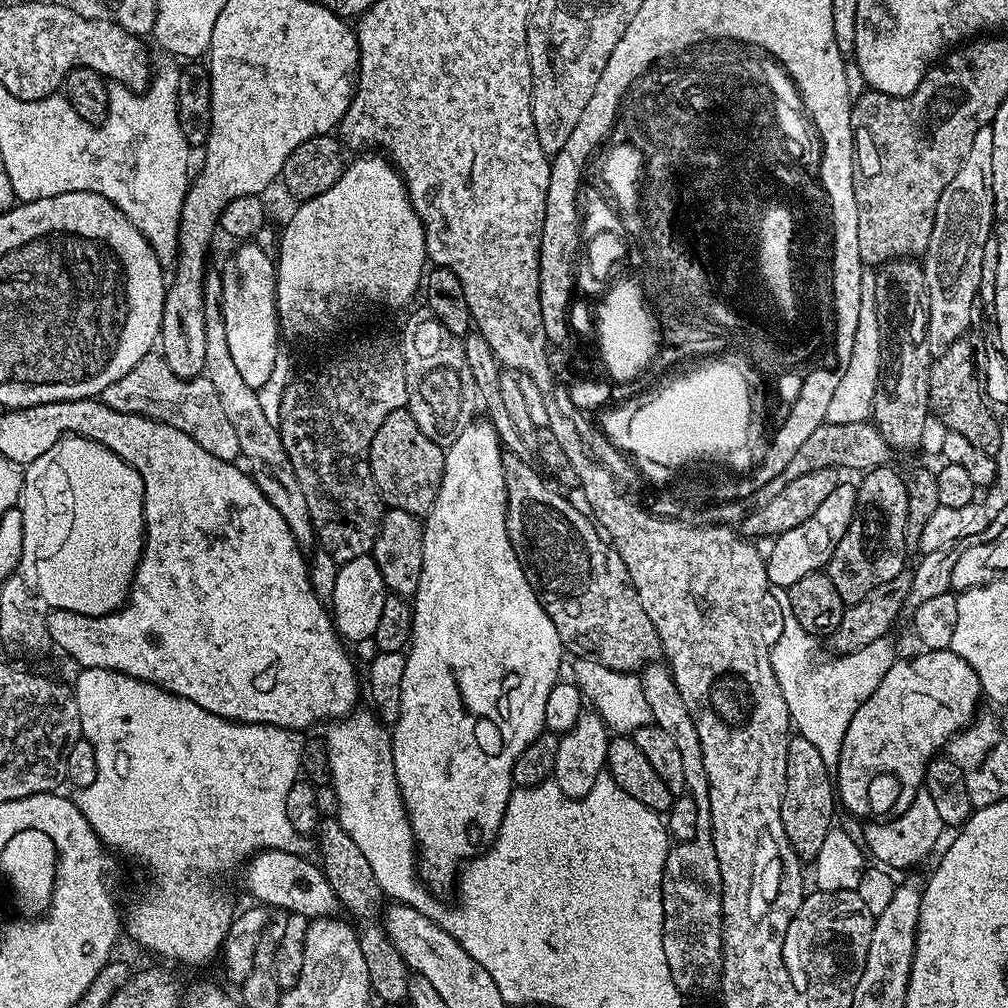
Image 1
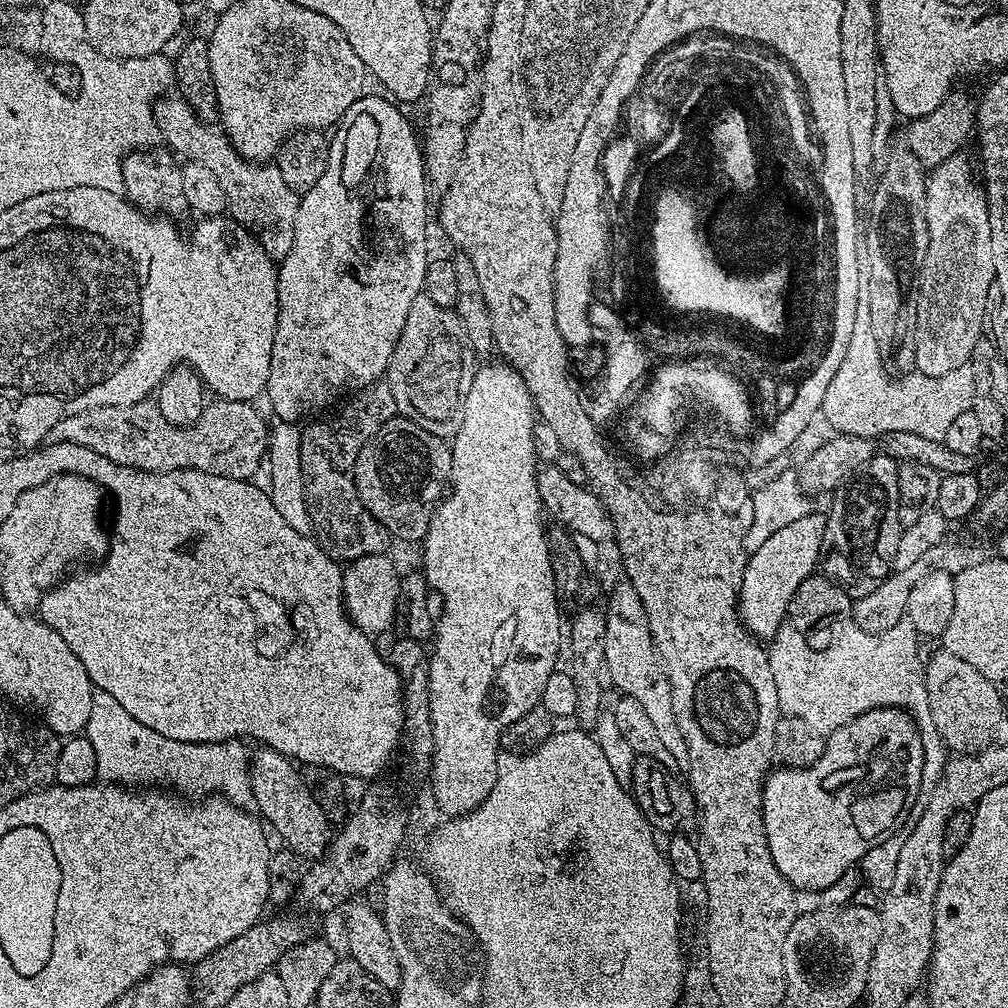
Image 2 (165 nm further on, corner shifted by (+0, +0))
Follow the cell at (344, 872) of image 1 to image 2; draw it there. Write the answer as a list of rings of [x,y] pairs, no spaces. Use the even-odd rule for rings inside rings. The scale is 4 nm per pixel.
[[[260,746],[257,749],[257,752],[251,753],[248,761],[250,790],[255,811],[263,817],[273,833],[276,831],[289,844],[285,845],[297,857],[304,860],[306,858],[308,862],[320,860],[329,851],[327,848],[330,848],[330,821],[326,814],[322,814],[322,806],[314,802],[314,794],[310,794],[306,786],[303,771],[287,756],[272,748]]]

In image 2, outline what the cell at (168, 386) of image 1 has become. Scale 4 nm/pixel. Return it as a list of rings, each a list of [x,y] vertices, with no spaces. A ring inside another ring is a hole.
[[[151,399],[139,400],[130,406],[98,406],[62,418],[62,422],[50,430],[48,440],[54,444],[68,442],[86,446],[86,450],[94,450],[94,454],[118,462],[118,466],[130,466],[143,472],[193,468],[222,478],[251,481],[255,477],[252,475],[265,463],[270,424],[251,403],[221,399],[212,403],[205,407],[202,418],[191,428],[173,428]]]

